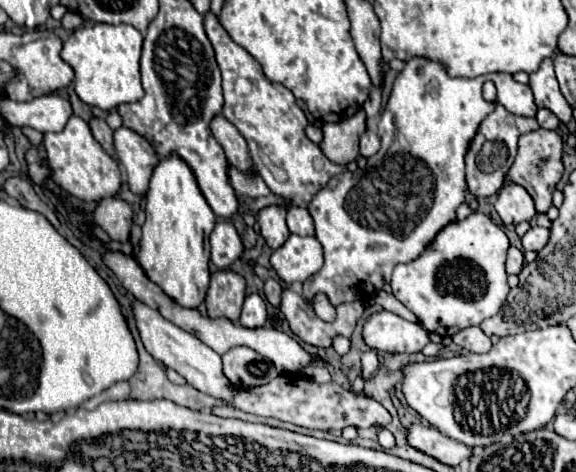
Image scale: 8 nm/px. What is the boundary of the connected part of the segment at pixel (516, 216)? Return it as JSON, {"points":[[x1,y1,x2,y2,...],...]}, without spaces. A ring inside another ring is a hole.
{"points":[[507,184,501,188,495,200,495,210,503,224,519,224,523,220,531,220,537,214,533,198,517,184]]}

